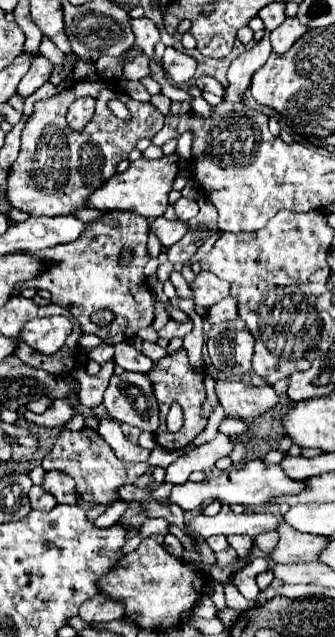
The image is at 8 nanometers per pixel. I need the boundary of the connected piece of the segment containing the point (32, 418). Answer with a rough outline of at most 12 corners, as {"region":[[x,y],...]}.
{"region":[[71,398],[55,400],[45,414],[25,412],[37,426],[63,426],[75,412]]}

